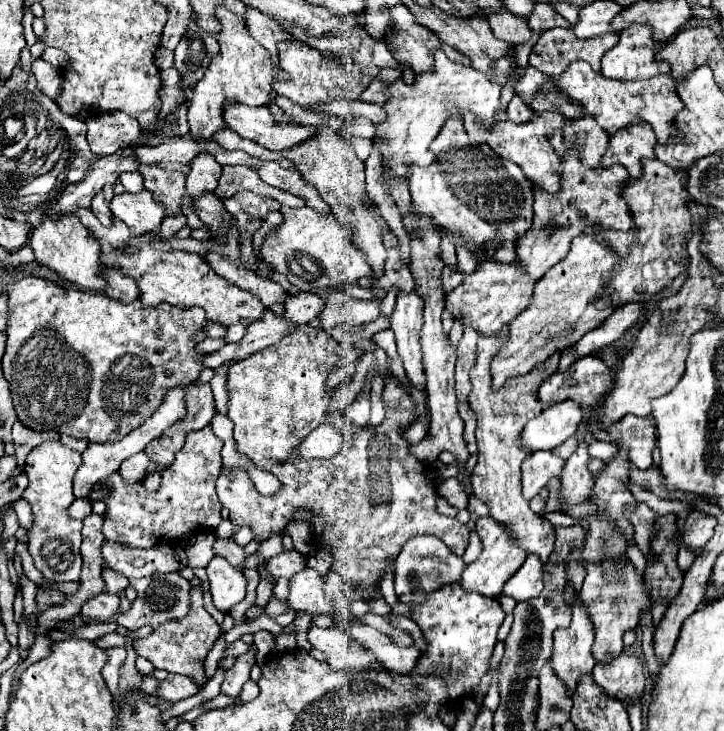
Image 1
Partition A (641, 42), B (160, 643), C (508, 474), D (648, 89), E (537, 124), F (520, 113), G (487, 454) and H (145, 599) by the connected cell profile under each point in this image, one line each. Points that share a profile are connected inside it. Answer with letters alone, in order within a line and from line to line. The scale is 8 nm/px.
A
B
C G
D
E
F
H

